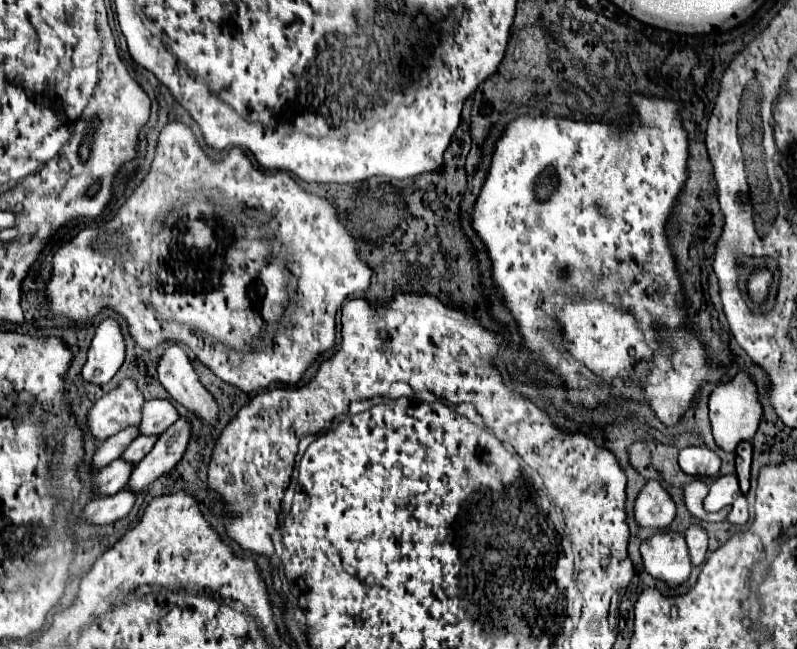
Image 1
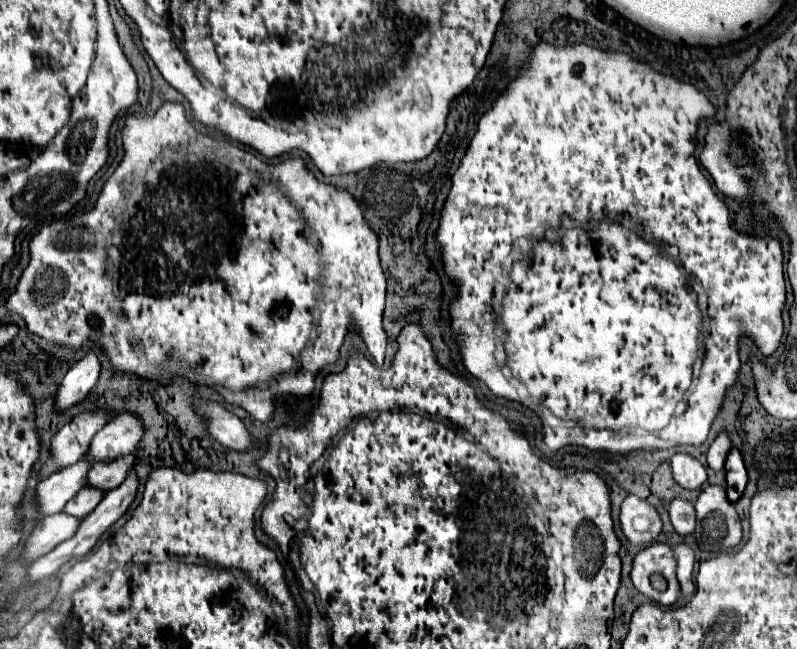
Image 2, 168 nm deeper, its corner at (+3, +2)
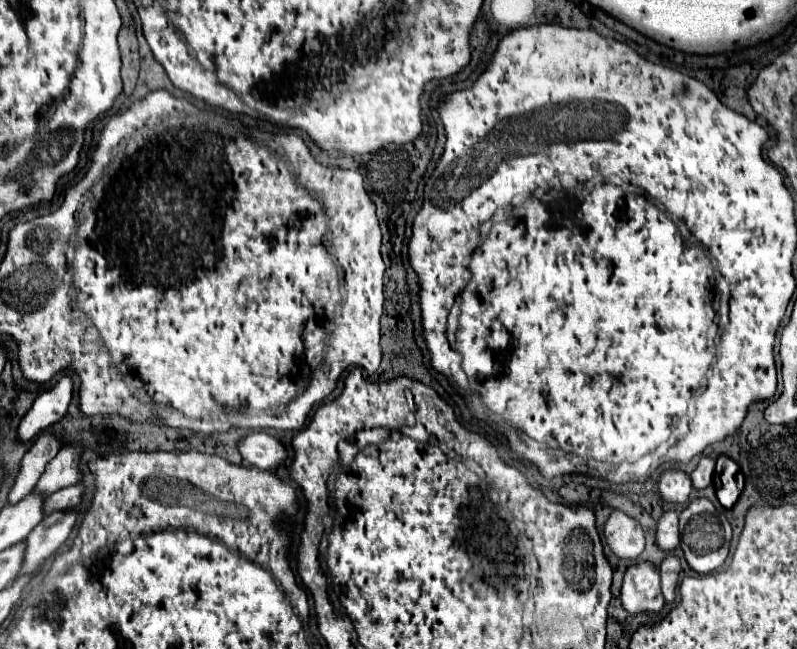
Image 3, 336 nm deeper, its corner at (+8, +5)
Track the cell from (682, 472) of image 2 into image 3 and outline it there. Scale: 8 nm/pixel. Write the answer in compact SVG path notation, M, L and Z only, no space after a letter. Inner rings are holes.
M666 471L658 481L658 497L666 503L686 503L690 491L690 477L682 471Z

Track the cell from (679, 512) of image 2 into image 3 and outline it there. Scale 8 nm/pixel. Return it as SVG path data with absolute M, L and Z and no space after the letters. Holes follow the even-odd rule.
M666 511L656 527L656 545L660 551L670 553L680 545L680 533L678 533L678 513Z

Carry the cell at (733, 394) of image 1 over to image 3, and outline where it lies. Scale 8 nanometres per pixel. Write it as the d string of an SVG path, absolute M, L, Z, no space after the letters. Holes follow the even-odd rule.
M702 457L700 463L698 463L698 467L690 475L692 487L694 489L706 489L708 485L712 485L712 473L714 473L714 459Z

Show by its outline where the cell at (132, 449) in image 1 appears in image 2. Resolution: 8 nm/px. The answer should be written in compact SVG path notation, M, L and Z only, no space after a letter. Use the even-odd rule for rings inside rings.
M123 454L123 456L117 456L115 460L101 460L91 468L89 484L97 486L105 492L111 488L117 488L125 480L125 476L129 474L133 464L135 464L133 454Z

